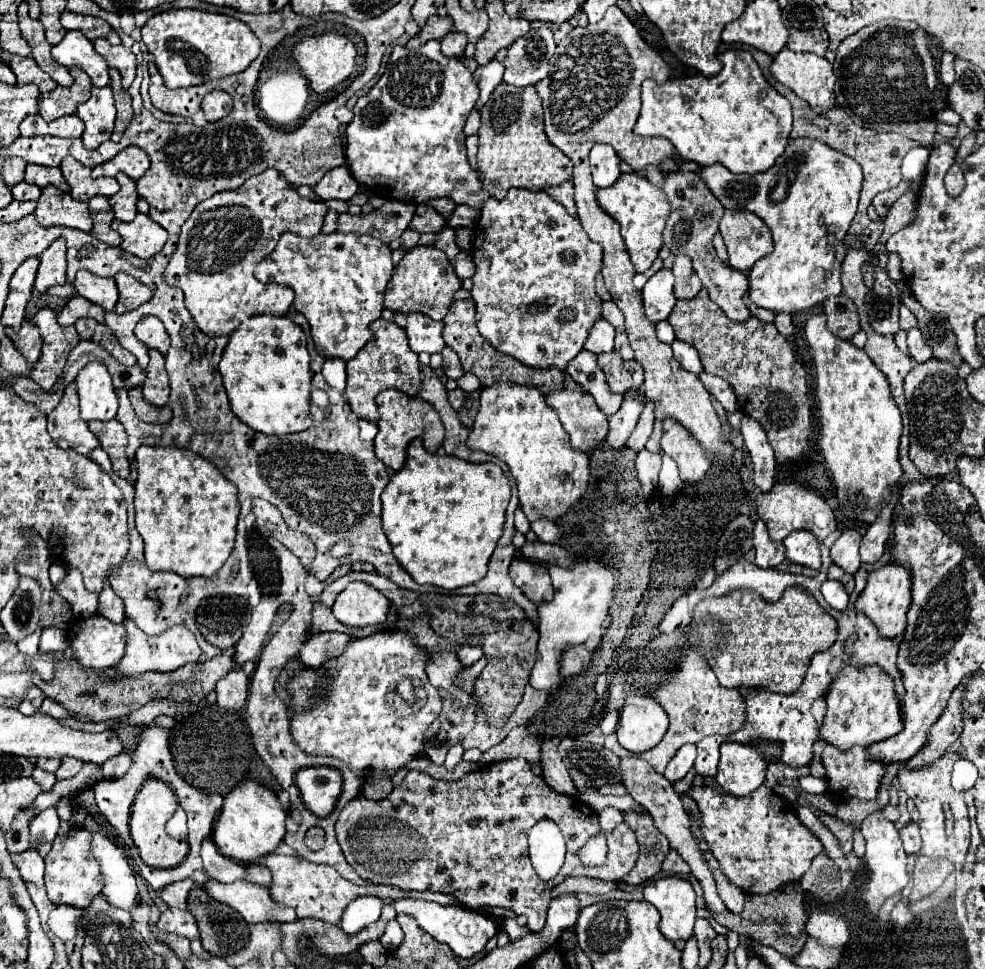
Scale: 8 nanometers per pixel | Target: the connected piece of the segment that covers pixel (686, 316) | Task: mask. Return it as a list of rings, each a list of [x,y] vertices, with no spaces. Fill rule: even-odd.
[[[706,289],[694,299],[678,299],[668,321],[676,331],[676,339],[698,349],[704,371],[726,379],[734,387],[740,409],[764,427],[778,463],[796,459],[808,451],[812,425],[806,371],[774,323],[764,323],[756,317],[732,321],[708,297]]]

